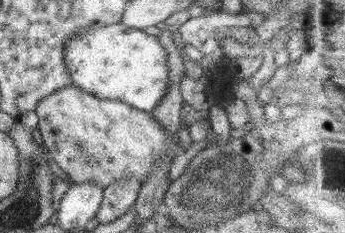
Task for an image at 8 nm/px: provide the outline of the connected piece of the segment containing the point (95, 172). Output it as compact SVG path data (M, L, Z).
M67 86L46 95L36 107L38 127L36 135L56 165L63 169L73 184L93 182L105 189L112 181L123 178L137 178L143 181L159 156L169 154L173 158L190 144L181 131L169 135L150 112L131 107L128 103L113 99L99 99L77 86Z

